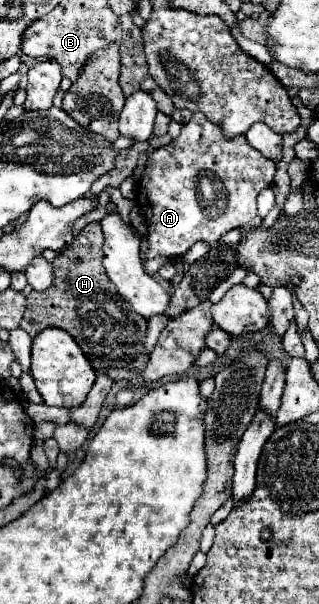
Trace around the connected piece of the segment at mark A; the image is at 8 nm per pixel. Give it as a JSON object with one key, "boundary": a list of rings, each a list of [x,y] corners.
{"boundary":[[[194,112],[192,120],[190,120],[190,122],[186,122],[186,124],[182,126],[182,132],[180,132],[180,136],[178,136],[176,140],[172,140],[168,146],[162,146],[162,148],[158,148],[158,150],[154,150],[154,152],[150,154],[148,164],[146,164],[146,170],[144,170],[142,178],[138,180],[136,204],[138,204],[138,208],[144,212],[146,222],[148,222],[148,254],[146,254],[146,256],[148,256],[148,258],[156,258],[156,256],[178,258],[178,256],[184,256],[184,254],[190,250],[190,246],[192,246],[192,244],[196,244],[196,242],[216,244],[216,242],[218,242],[218,238],[220,238],[220,236],[224,236],[226,232],[230,232],[230,230],[234,230],[234,228],[246,228],[246,226],[250,226],[250,224],[254,222],[254,218],[258,216],[258,214],[256,214],[256,196],[260,194],[260,190],[264,190],[264,188],[272,186],[274,174],[276,174],[276,164],[274,164],[272,160],[264,158],[258,150],[254,150],[254,148],[246,142],[246,136],[238,136],[238,138],[228,140],[228,138],[224,138],[224,136],[222,136],[222,130],[220,130],[216,124],[212,124],[212,122],[210,122],[204,114]]]}

